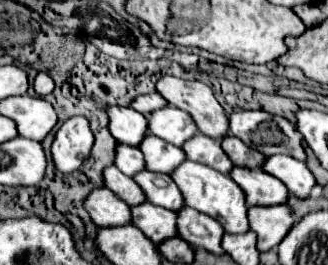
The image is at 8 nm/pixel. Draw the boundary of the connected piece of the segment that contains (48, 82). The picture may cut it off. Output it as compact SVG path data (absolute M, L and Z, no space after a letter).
M39 72L37 78L35 78L35 82L33 82L33 88L35 88L35 92L39 96L47 96L49 92L53 92L55 82L53 82L53 78L47 72Z

